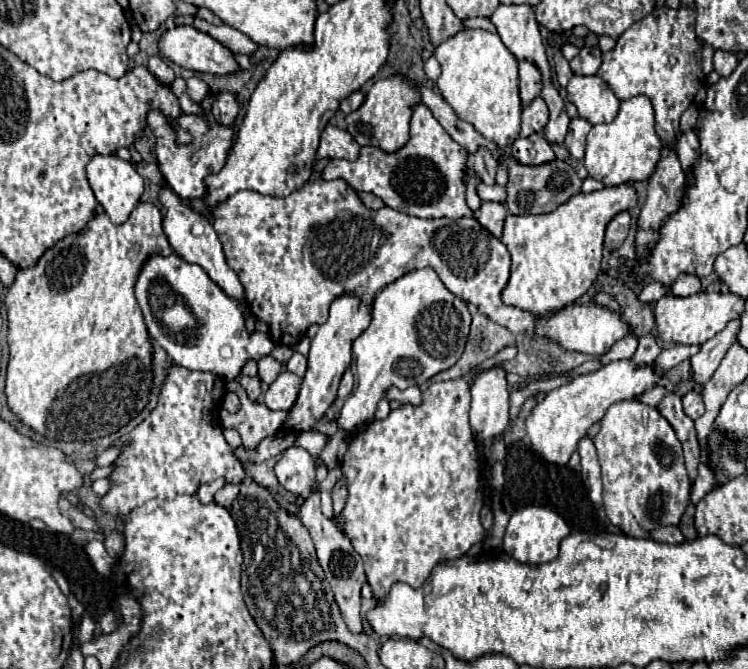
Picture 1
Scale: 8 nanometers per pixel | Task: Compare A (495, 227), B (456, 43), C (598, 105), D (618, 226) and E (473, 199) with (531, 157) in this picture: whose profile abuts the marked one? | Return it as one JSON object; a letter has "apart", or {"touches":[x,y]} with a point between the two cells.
{"A":"apart","B":{"touches":[513,142]},"C":"apart","D":"apart","E":"apart"}

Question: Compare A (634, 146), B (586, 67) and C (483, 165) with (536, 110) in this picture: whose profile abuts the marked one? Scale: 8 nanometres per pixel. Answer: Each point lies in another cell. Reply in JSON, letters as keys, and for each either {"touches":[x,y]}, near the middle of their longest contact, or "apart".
{"A":"apart","B":"apart","C":"apart"}

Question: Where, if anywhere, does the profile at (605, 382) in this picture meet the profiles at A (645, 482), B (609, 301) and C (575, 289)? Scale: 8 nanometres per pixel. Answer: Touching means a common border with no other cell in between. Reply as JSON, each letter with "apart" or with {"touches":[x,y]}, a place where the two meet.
{"A":{"touches":[616,403]},"B":"apart","C":"apart"}

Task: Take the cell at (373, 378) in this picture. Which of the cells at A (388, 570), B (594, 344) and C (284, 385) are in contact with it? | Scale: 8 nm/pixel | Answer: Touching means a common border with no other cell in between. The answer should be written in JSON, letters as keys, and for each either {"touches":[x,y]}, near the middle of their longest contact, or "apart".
{"A":{"touches":[362,429]},"B":{"touches":[434,272]},"C":"apart"}

